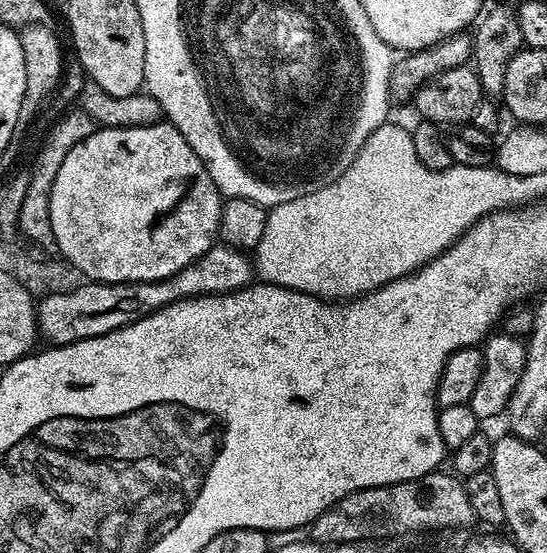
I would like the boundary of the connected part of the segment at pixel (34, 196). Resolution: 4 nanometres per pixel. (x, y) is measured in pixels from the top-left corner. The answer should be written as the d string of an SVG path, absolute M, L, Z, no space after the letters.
M71 109L61 115L49 128L50 131L37 155L37 164L31 167L30 183L27 195L21 203L21 213L19 213L19 230L25 238L43 247L46 254L53 255L58 252L56 237L52 229L52 221L49 217L49 201L51 200L53 181L56 180L57 172L61 169L61 164L68 156L69 149L79 144L87 136L91 136L97 129L93 118L82 109Z

